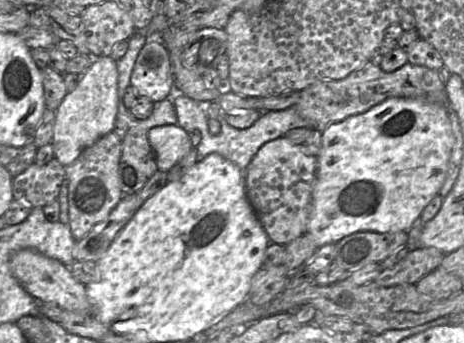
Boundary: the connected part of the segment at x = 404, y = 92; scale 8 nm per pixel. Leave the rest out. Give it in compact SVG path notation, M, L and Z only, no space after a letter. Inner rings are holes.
M369 61L343 79L321 81L303 89L294 108L310 122L312 129L322 131L331 123L364 113L390 98L414 98L448 106L446 83L439 71L407 63L400 69L387 73Z

